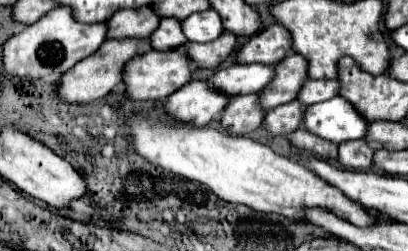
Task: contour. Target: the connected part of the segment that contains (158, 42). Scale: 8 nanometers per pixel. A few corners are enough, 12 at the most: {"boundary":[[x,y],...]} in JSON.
{"boundary":[[162,18],[150,40],[154,50],[188,42],[182,22]]}

